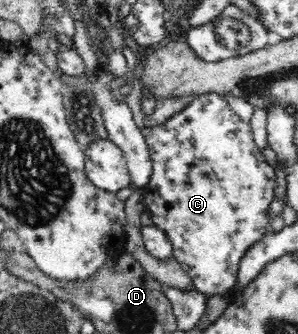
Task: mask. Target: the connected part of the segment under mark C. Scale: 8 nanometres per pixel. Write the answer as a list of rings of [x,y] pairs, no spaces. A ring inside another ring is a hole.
[[[218,93],[200,95],[181,112],[141,131],[153,169],[149,182],[141,189],[154,225],[165,231],[174,257],[192,278],[194,288],[206,296],[227,295],[236,285],[243,255],[272,230],[269,204],[276,198],[274,167],[266,162],[266,153],[257,149],[251,125],[230,110]]]

